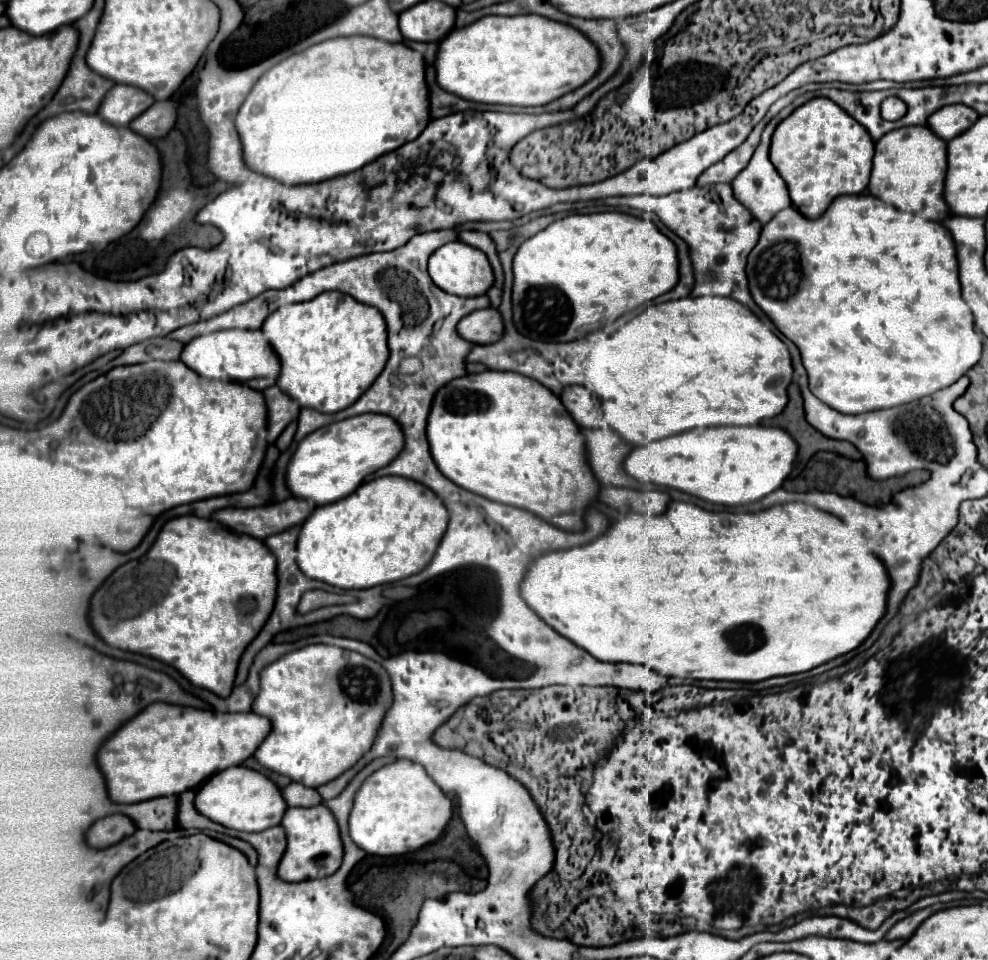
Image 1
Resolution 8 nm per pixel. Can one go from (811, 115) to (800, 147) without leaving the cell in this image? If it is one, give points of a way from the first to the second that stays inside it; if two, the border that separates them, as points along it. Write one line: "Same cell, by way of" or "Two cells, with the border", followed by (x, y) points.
Same cell, by way of (806, 143)

